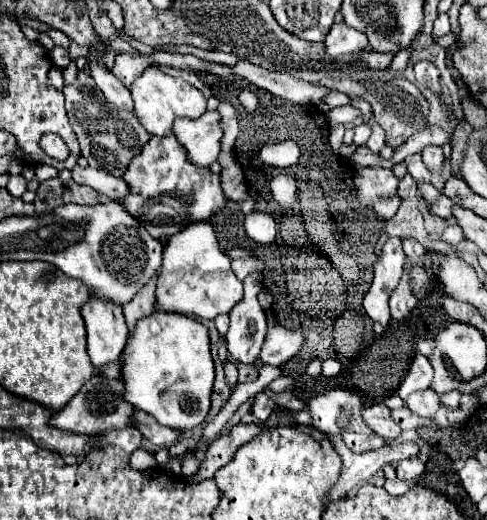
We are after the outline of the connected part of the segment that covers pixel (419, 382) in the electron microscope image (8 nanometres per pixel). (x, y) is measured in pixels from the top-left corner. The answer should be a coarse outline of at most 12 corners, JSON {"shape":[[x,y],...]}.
{"shape":[[415,353],[397,395],[409,397],[427,389],[433,367],[425,355]]}

